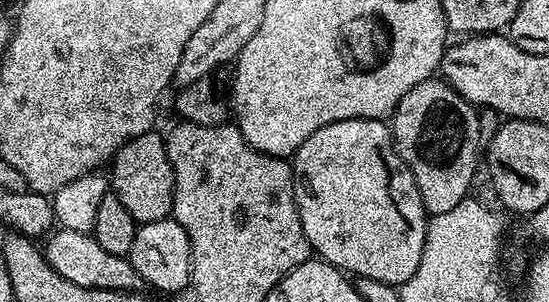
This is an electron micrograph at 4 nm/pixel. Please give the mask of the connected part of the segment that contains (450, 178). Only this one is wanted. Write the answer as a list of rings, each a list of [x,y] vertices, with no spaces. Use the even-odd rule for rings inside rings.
[[[443,79],[418,83],[418,87],[398,103],[390,118],[392,139],[414,175],[425,213],[451,211],[469,196],[471,189],[468,188],[476,177],[476,152],[482,149],[479,115],[474,106],[459,97]]]

